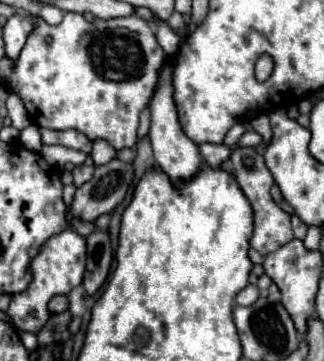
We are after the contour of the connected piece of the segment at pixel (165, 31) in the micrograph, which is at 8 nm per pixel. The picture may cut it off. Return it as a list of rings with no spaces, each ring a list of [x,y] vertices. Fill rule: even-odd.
[[[160,20],[157,21],[156,39],[167,55],[175,55],[179,49],[179,43],[181,43],[179,35],[175,35],[173,29],[166,22]]]

